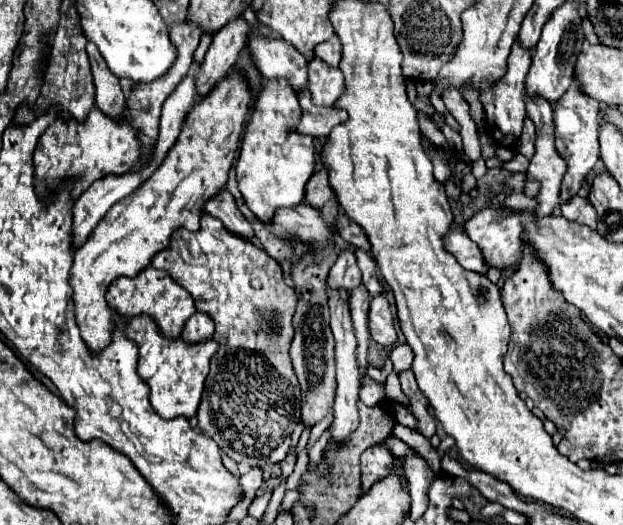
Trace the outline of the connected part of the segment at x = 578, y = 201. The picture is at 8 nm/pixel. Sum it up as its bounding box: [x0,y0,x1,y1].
[562,195,596,229]

